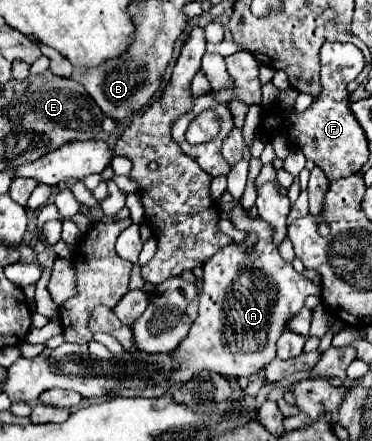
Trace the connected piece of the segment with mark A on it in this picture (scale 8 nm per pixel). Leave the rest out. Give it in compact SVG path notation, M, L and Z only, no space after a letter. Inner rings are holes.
M241 206L229 212L235 228L255 232L259 242L249 254L237 244L219 250L203 266L203 292L199 296L199 318L193 322L187 338L175 348L179 366L163 386L143 390L115 390L119 396L163 396L175 384L183 384L199 370L213 370L223 376L249 376L265 368L275 358L275 342L285 330L285 322L295 316L309 294L321 296L321 286L295 272L291 262L283 260L275 242L271 242L271 226L253 220Z

